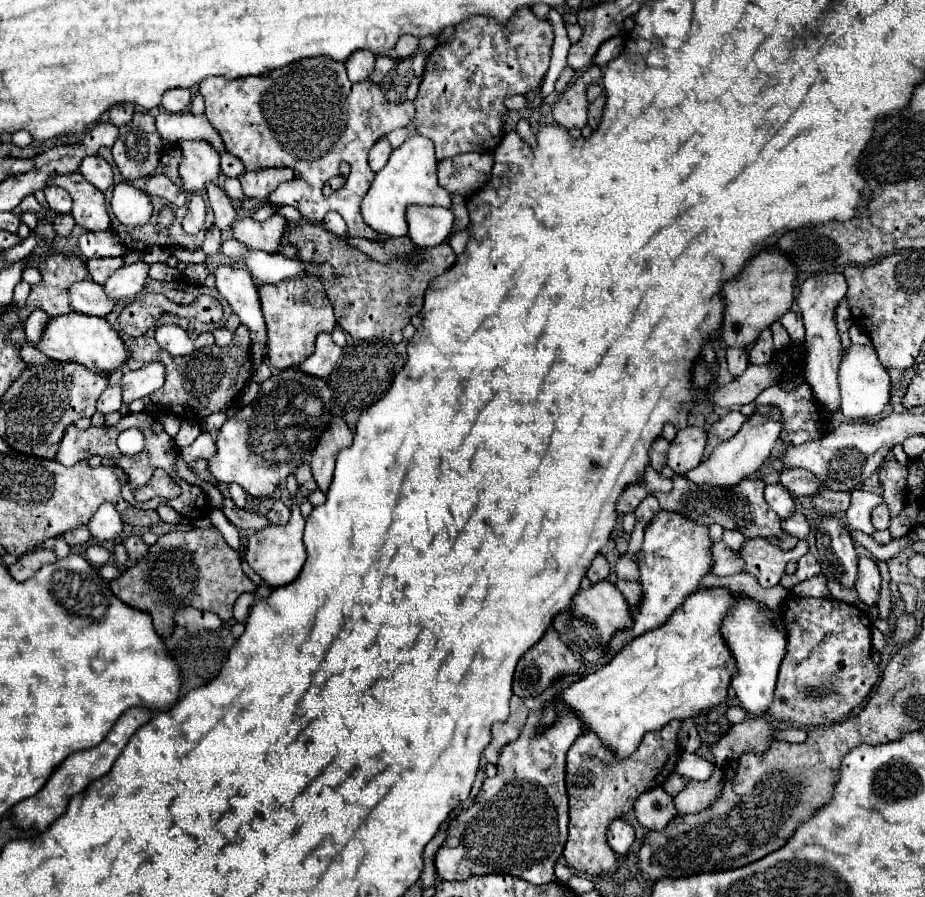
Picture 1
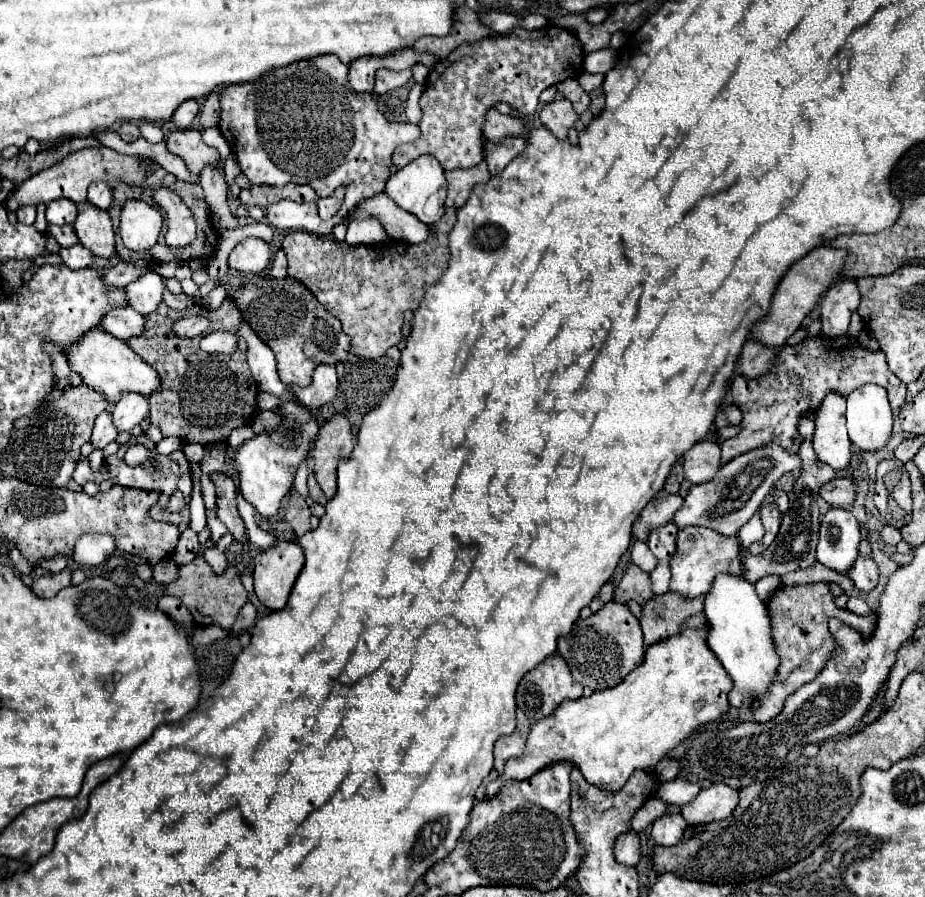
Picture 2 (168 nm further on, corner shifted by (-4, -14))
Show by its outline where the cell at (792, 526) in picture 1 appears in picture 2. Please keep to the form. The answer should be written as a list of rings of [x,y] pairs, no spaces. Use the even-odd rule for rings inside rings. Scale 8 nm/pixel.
[[[815,414],[805,416],[800,420],[798,431],[804,438],[804,444],[798,452],[798,456],[802,458],[802,476],[796,480],[794,484],[794,492],[790,494],[790,510],[784,514],[782,518],[782,526],[780,532],[774,540],[774,544],[762,552],[760,556],[752,556],[748,552],[744,552],[742,562],[746,566],[744,578],[748,582],[758,582],[762,576],[768,574],[776,574],[776,576],[784,576],[788,572],[794,570],[802,570],[802,568],[810,568],[816,564],[816,544],[818,544],[818,530],[820,530],[820,512],[818,512],[818,488],[822,484],[826,484],[830,478],[836,476],[836,472],[832,472],[830,466],[816,466],[816,454],[812,448],[812,438],[815,429]]]

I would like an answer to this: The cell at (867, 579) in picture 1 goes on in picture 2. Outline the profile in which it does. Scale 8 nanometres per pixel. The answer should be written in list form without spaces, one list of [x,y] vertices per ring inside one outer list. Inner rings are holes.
[[[858,554],[856,564],[852,566],[852,572],[848,572],[848,578],[856,584],[860,592],[870,592],[878,582],[878,566],[872,558]]]

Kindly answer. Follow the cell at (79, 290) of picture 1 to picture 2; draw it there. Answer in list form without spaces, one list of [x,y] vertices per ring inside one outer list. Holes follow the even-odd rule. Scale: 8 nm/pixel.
[[[130,306],[110,310],[102,318],[102,328],[120,340],[130,340],[130,338],[142,336],[146,330],[144,324],[146,324],[146,318],[142,314],[138,314],[136,310],[132,310]]]

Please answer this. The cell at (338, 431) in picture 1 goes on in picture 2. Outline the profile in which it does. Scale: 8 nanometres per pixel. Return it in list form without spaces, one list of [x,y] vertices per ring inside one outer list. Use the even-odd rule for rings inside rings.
[[[332,416],[318,432],[310,452],[314,474],[326,498],[336,494],[336,466],[340,458],[348,458],[354,448],[354,434],[344,416]]]

